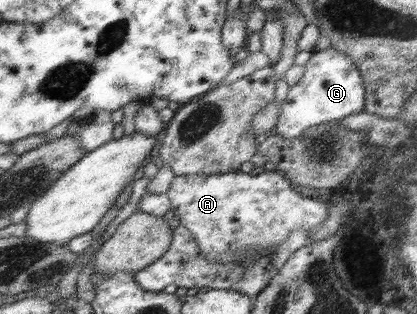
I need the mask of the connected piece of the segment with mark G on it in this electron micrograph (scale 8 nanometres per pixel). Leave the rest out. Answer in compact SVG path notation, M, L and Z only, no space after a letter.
M333 48L312 52L304 66L304 76L299 83L288 88L286 99L280 104L276 135L284 139L296 139L312 126L338 122L365 111L365 85L355 63L354 59Z

